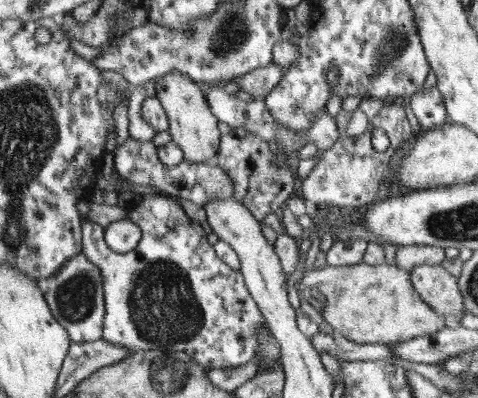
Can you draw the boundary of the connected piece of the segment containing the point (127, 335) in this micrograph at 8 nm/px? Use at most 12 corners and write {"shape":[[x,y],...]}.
{"shape":[[148,189],[117,253],[83,221],[103,275],[102,339],[253,360],[266,319],[174,197]]}

